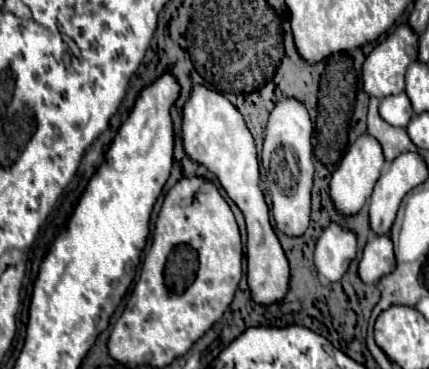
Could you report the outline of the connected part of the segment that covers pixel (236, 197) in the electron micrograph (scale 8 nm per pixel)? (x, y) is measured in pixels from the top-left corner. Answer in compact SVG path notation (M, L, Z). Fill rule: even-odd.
M193 85L189 99L183 105L183 149L189 159L197 161L213 175L217 175L221 187L243 211L247 221L247 281L251 297L259 305L281 303L289 291L289 263L269 223L269 209L259 189L259 161L255 141L245 125L237 107L221 93L207 89L205 85Z

